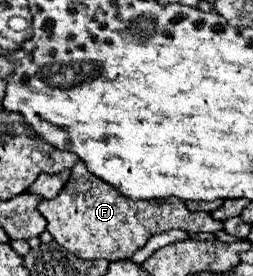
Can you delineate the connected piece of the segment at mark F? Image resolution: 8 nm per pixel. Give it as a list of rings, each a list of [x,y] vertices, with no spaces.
[[[79,160],[71,170],[71,178],[57,198],[41,200],[39,212],[47,220],[53,238],[81,260],[125,260],[147,244],[153,234],[181,228],[187,232],[219,232],[223,224],[207,212],[191,212],[179,198],[171,200],[131,200],[119,194],[111,184],[99,180]]]

